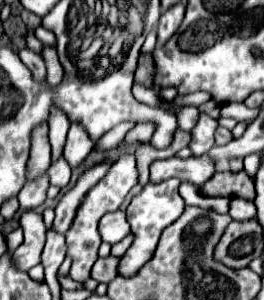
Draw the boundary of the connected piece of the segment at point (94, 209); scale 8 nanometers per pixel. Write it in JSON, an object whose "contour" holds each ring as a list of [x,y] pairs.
{"contour":[[[123,154],[115,164],[111,164],[109,172],[99,180],[83,198],[81,206],[77,208],[75,220],[67,232],[67,256],[71,258],[71,272],[69,276],[77,282],[85,282],[89,278],[91,266],[97,260],[97,250],[99,250],[99,232],[97,232],[97,222],[101,220],[103,214],[119,210],[121,202],[125,200],[127,192],[137,184],[137,168],[135,168],[135,156],[133,154]]]}

